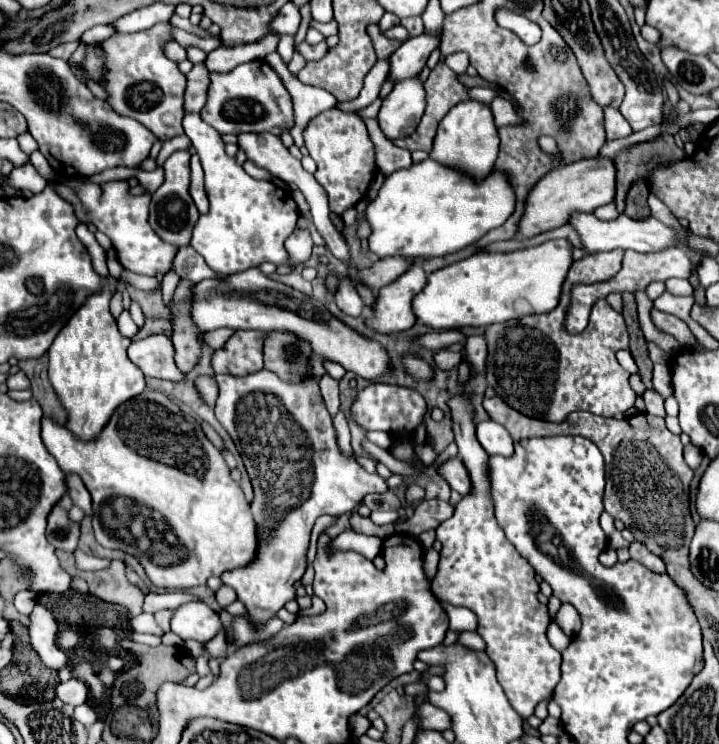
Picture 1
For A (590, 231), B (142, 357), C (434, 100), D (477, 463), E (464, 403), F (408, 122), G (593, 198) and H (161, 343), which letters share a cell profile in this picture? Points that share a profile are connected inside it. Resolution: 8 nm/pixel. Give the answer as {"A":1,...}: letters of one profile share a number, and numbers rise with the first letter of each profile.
{"A":1,"B":2,"C":3,"D":4,"E":4,"F":5,"G":6,"H":2}

